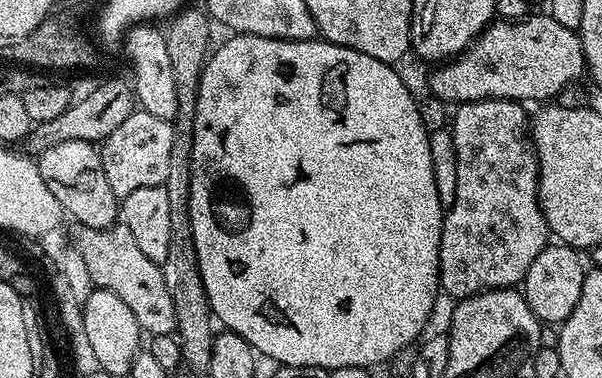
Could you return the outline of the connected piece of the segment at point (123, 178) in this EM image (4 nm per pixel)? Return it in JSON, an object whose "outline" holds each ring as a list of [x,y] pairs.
{"outline":[[[133,111],[130,119],[116,128],[99,146],[102,169],[114,195],[122,199],[130,191],[139,191],[142,187],[164,185],[170,172],[170,149],[172,126],[143,111]]]}

